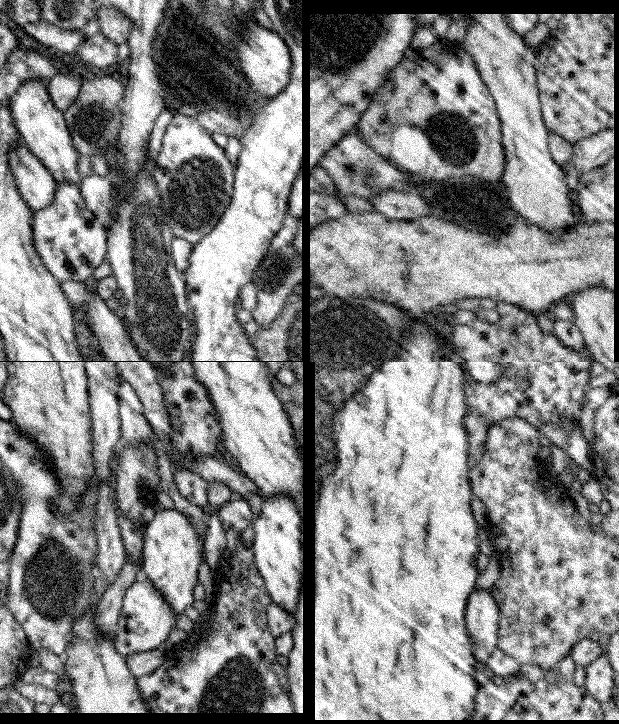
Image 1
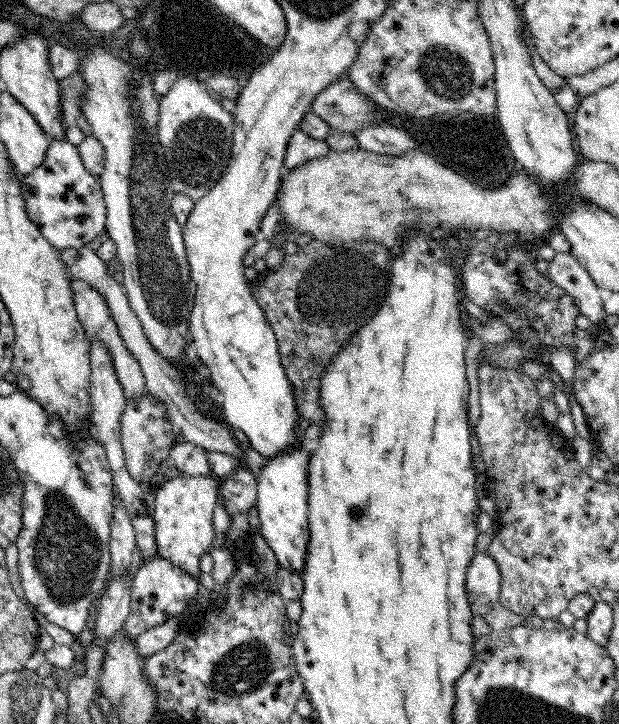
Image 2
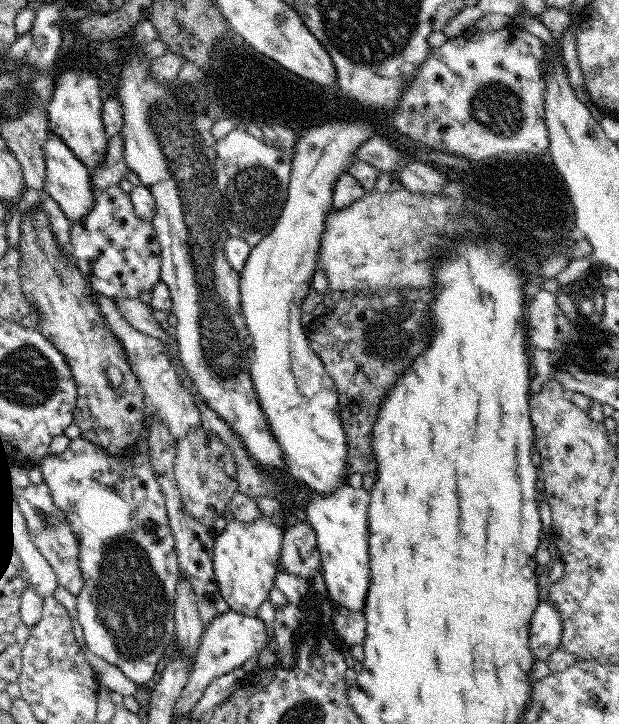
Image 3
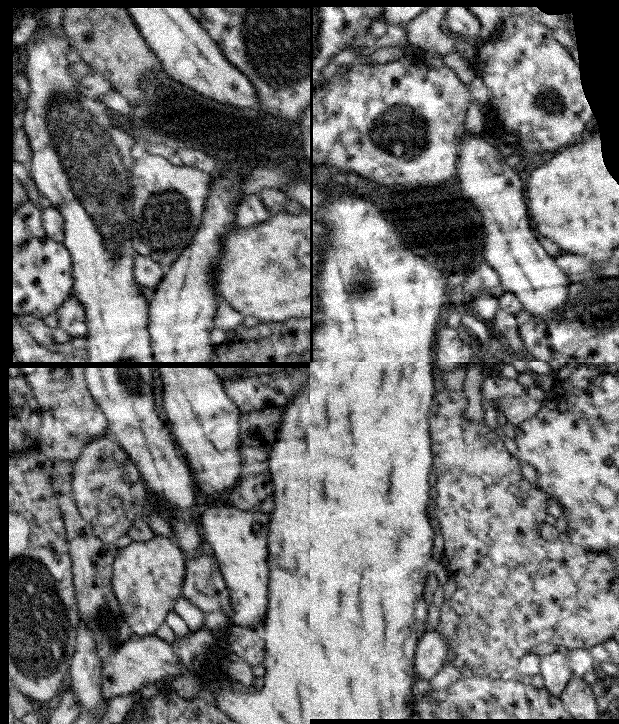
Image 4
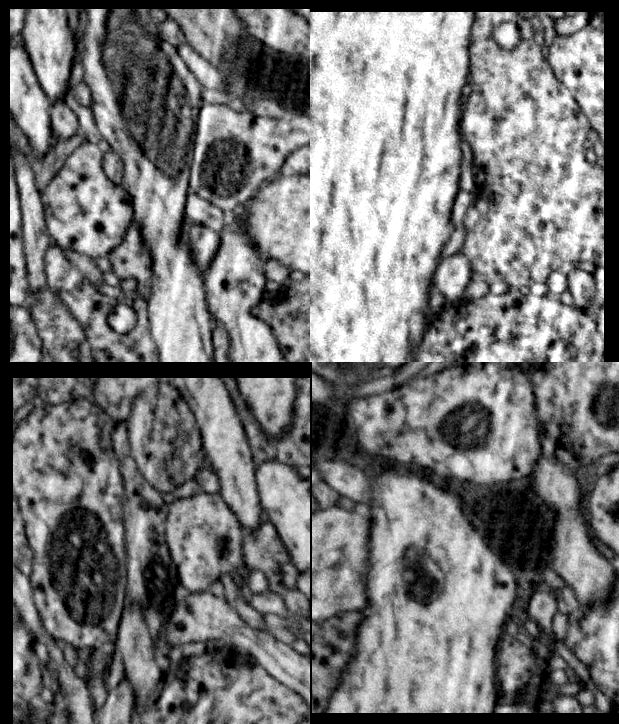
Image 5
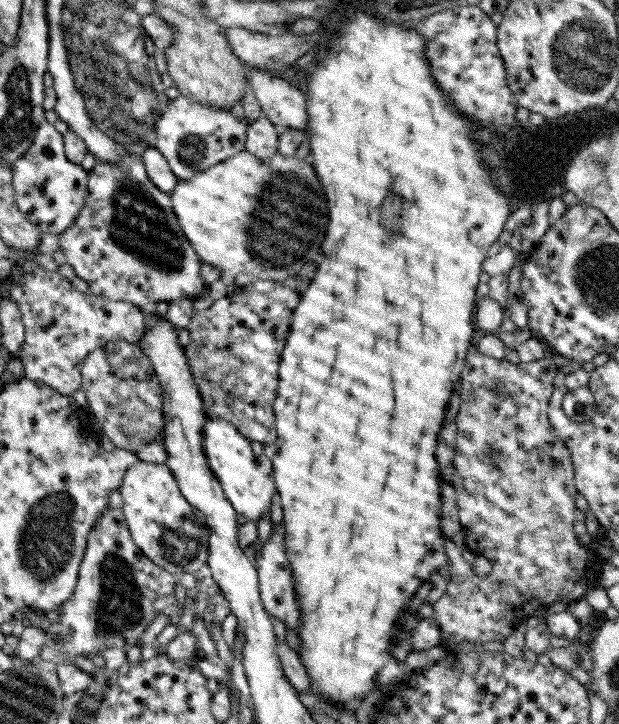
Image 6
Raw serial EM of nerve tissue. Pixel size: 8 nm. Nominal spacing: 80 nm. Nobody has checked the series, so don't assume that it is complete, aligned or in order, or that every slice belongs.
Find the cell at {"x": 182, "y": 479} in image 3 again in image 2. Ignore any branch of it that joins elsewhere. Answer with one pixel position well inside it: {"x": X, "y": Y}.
{"x": 147, "y": 434}

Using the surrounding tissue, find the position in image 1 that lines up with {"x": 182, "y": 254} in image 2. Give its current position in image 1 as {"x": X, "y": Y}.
{"x": 178, "y": 290}

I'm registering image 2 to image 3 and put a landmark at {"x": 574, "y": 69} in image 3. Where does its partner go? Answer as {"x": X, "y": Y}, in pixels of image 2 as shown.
{"x": 522, "y": 28}

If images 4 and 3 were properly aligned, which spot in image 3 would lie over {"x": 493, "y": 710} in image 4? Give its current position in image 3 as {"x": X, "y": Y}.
{"x": 600, "y": 692}

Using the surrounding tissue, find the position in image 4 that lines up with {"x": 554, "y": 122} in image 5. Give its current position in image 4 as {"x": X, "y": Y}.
{"x": 516, "y": 504}

